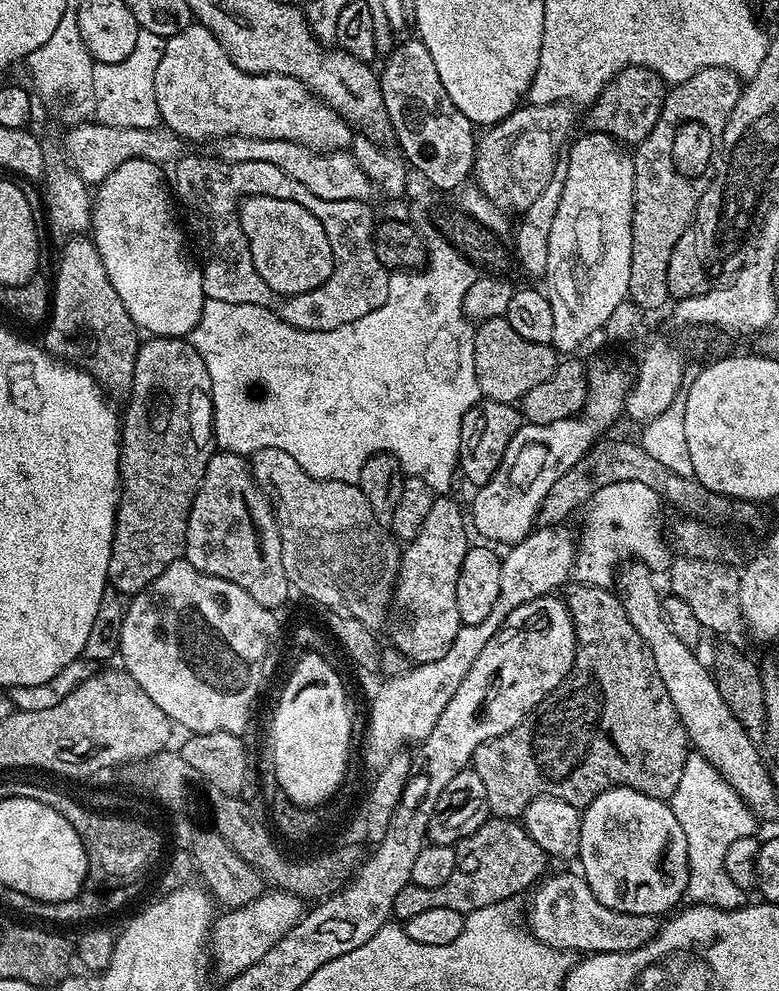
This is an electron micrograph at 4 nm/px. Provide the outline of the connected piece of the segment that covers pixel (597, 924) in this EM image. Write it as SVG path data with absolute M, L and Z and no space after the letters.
M576 872L551 876L531 893L532 905L528 908L526 921L532 935L546 946L560 948L569 954L629 952L638 950L638 946L646 946L646 942L660 933L662 920L659 915L619 913L604 906L591 892L583 876Z

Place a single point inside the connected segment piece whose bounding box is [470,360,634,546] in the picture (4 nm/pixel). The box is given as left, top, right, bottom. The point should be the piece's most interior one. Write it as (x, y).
(504, 509)

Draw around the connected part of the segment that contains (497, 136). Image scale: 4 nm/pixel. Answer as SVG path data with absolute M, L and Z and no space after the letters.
M552 103L552 104L522 104L519 108L512 111L507 118L502 119L499 123L491 125L483 134L479 137L475 152L475 162L473 164L473 179L475 185L480 189L481 193L485 195L494 206L499 209L502 213L511 214L511 212L516 212L515 214L522 214L525 210L529 209L530 206L534 204L535 199L542 194L543 190L546 190L546 186L549 185L553 178L553 174L558 170L558 148L560 144L565 140L565 142L575 133L574 126L576 124L576 114L575 107L567 103Z

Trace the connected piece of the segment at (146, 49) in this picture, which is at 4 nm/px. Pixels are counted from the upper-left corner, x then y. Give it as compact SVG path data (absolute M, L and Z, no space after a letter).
M141 28L134 50L122 62L93 63L95 119L106 126L126 126L130 130L146 130L161 123L158 102L154 98L154 74L162 62L165 37Z

